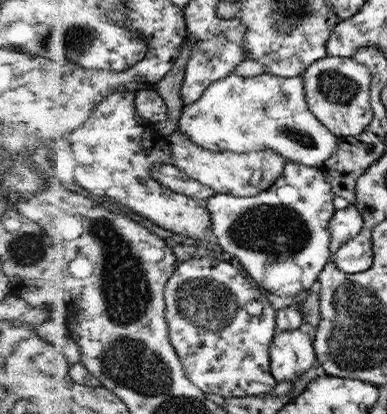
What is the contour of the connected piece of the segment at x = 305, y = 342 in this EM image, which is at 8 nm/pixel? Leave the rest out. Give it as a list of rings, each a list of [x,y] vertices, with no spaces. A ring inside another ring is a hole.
[[[303,329],[279,332],[271,346],[272,368],[281,382],[295,382],[317,364],[312,334]]]

